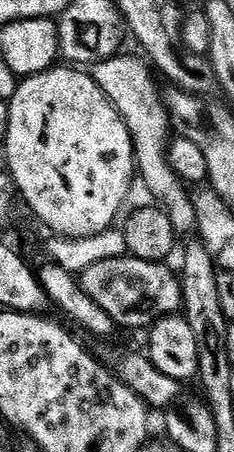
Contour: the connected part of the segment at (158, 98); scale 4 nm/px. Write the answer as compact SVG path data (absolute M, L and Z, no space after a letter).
M119 54L109 59L100 59L91 68L92 79L108 95L108 99L119 109L121 117L131 131L132 143L135 145L137 170L149 193L167 212L177 236L197 230L199 219L191 192L184 189L184 181L170 163L168 146L170 137L170 121L172 114L161 91L150 71L151 66L138 57Z

